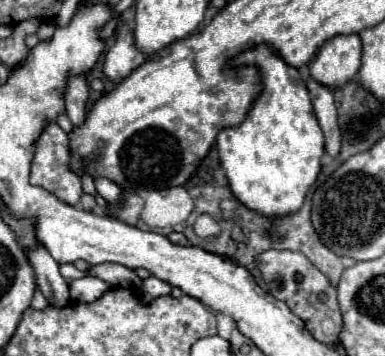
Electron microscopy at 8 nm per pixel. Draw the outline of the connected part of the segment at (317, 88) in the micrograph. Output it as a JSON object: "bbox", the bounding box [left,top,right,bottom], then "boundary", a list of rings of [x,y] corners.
{"bbox":[307,77,341,157],"boundary":[[[311,77],[307,79],[307,89],[311,95],[311,103],[315,107],[315,115],[325,135],[325,151],[331,157],[337,157],[341,149],[341,129],[337,123],[335,105],[333,105],[333,91]]]}

